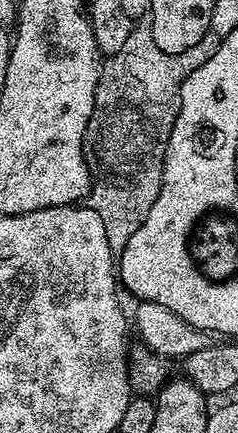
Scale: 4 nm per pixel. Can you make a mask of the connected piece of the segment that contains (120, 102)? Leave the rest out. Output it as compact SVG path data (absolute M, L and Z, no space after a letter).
M140 22L133 27L127 48L118 50L99 65L100 77L94 94L94 110L90 122L86 126L84 139L89 145L96 143L100 143L100 145L97 146L96 152L92 146L85 147L84 161L87 162L88 173L92 176L90 206L98 214L98 218L102 218L102 226L106 226L106 238L110 242L110 250L113 254L119 254L125 249L124 240L130 242L128 236L132 236L132 228L136 228L136 224L140 224L140 220L144 220L144 212L148 212L148 208L152 208L152 200L156 200L156 188L160 188L160 156L164 156L164 140L168 140L168 128L172 128L172 116L176 116L176 84L180 84L180 80L184 80L184 76L188 76L188 72L192 72L192 68L200 64L200 61L204 60L204 56L208 56L208 40L205 36L190 50L186 50L182 54L166 54L162 50L158 50L158 46L154 46L151 27L147 23Z

